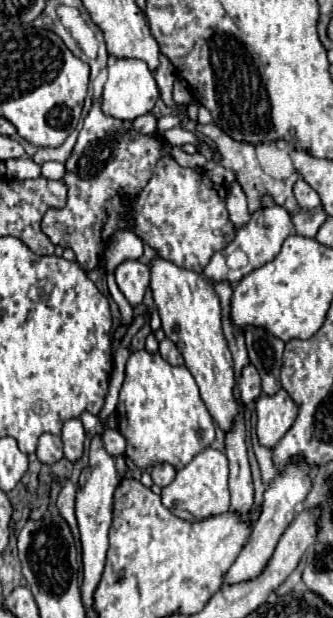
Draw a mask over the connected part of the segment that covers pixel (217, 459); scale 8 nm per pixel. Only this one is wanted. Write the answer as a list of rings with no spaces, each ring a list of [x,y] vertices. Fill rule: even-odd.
[[[207,448],[201,454],[197,454],[183,470],[177,472],[175,480],[163,488],[161,500],[163,506],[169,508],[177,518],[183,518],[187,522],[199,522],[209,516],[225,514],[229,508],[229,488],[227,488],[227,476],[229,476],[229,462],[227,456],[219,450]]]

